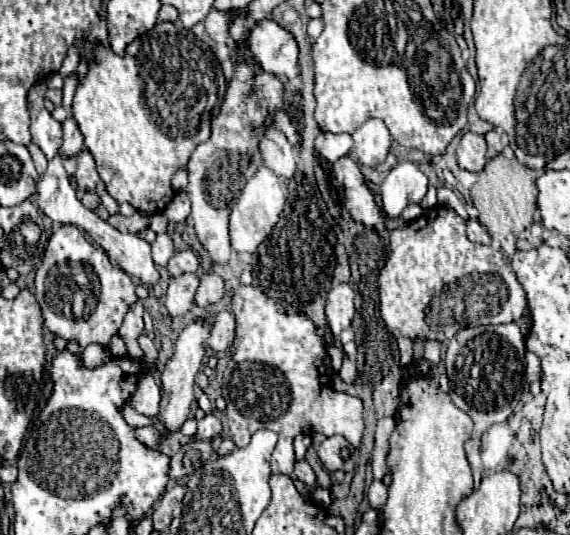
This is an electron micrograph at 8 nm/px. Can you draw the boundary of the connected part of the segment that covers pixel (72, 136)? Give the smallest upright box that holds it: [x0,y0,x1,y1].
[60,117,84,157]

